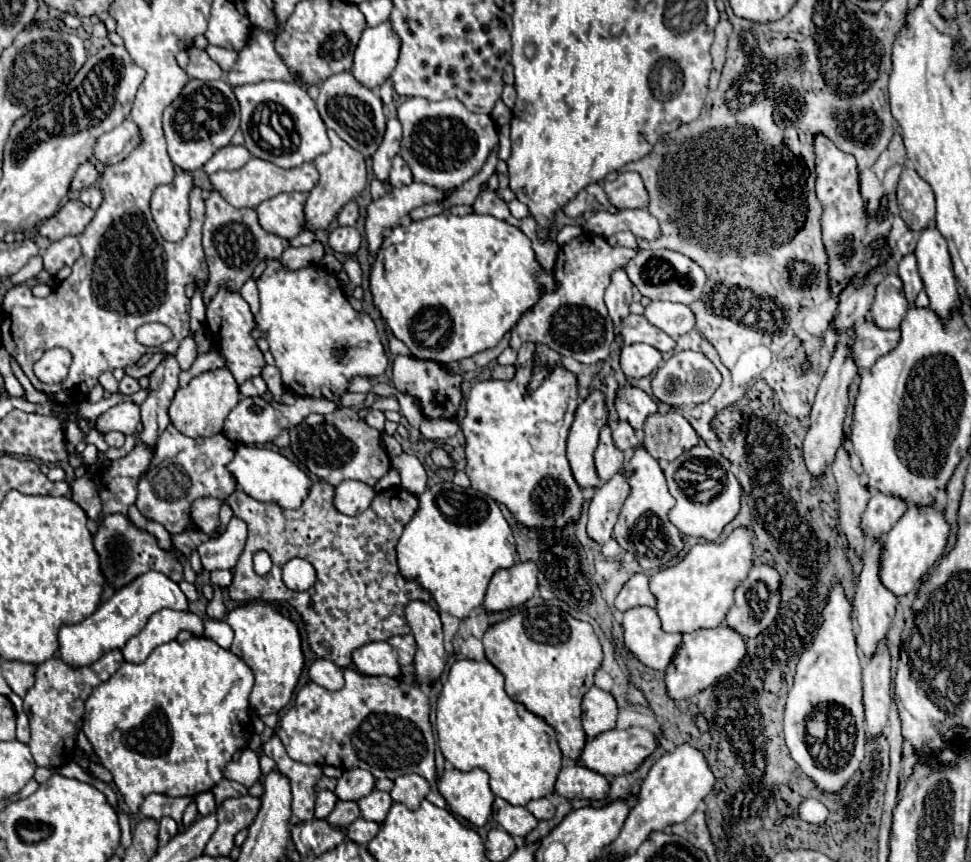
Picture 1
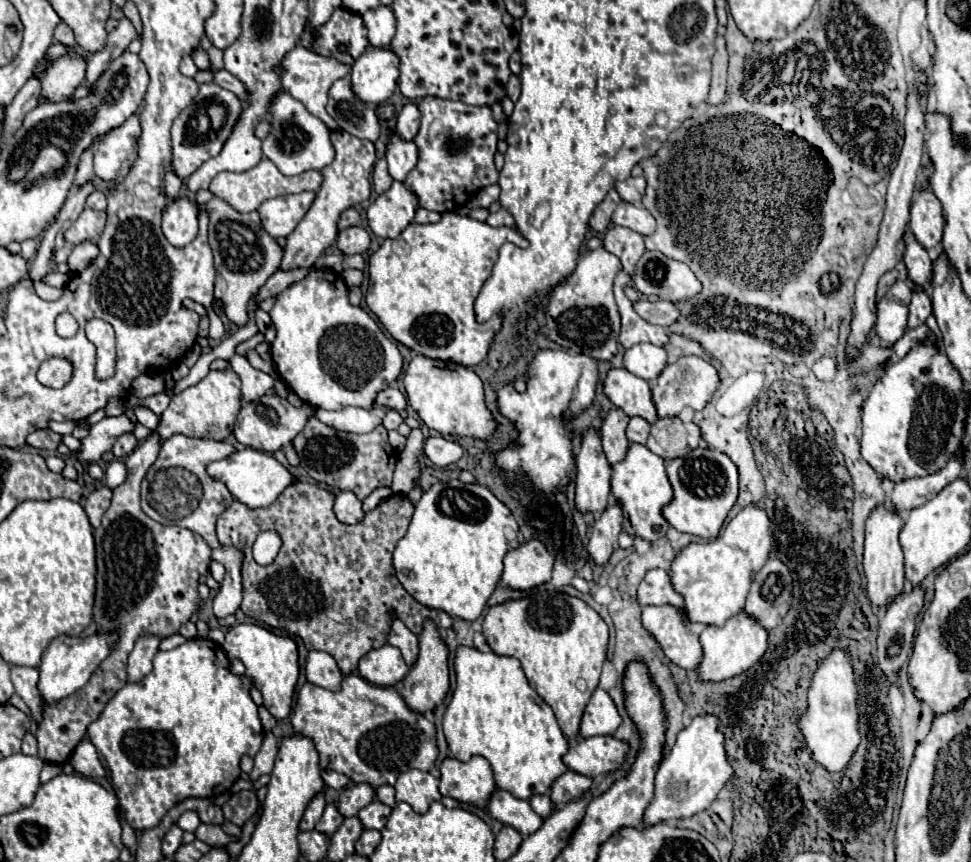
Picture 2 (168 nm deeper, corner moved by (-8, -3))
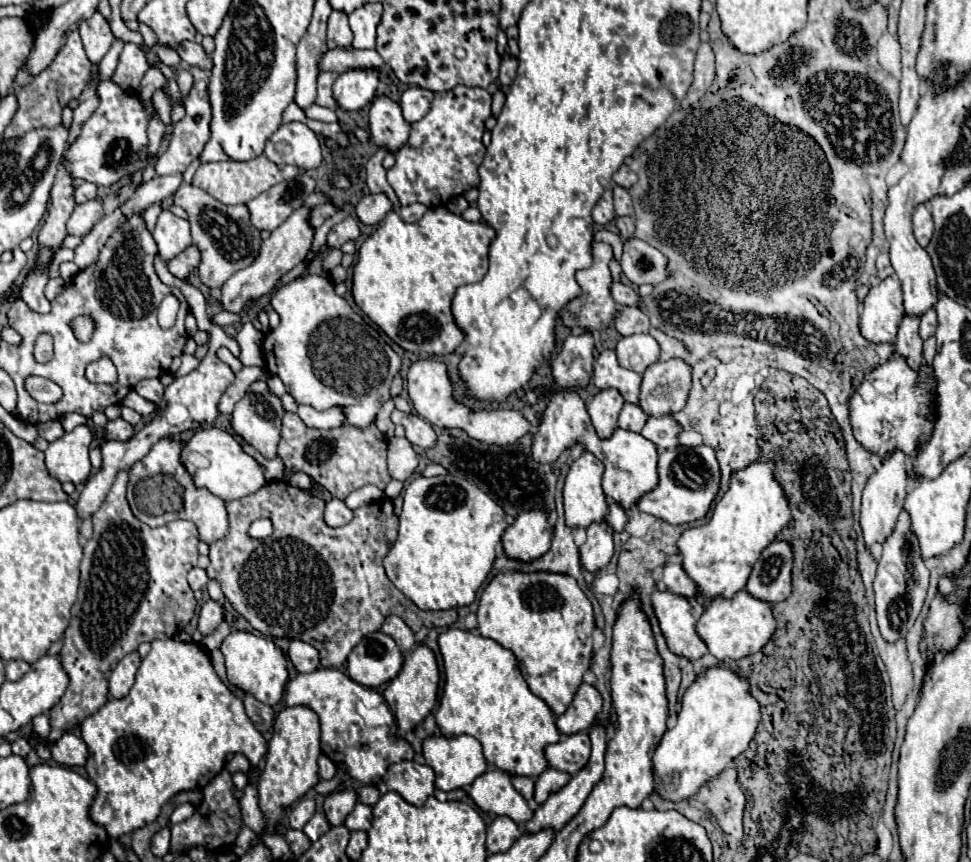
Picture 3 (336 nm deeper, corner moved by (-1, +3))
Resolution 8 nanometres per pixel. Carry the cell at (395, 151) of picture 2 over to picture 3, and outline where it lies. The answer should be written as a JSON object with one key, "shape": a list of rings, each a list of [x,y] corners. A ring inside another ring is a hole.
{"shape":[[[377,95],[369,109],[369,133],[377,145],[399,151],[409,137],[411,125],[403,119],[401,105],[387,95]]]}

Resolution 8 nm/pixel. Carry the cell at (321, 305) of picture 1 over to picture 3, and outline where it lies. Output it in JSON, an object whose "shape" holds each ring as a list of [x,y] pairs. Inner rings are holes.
{"shape":[[[319,275],[299,277],[283,285],[271,295],[271,305],[279,313],[281,323],[265,337],[263,353],[265,361],[271,365],[271,371],[277,373],[277,377],[281,377],[281,381],[285,383],[287,393],[297,403],[311,405],[317,411],[329,407],[345,409],[345,425],[367,429],[371,423],[375,423],[377,411],[391,397],[391,381],[401,369],[401,357],[385,343],[379,331],[371,327],[361,315],[357,315],[343,297],[335,295],[333,285],[327,277]]]}

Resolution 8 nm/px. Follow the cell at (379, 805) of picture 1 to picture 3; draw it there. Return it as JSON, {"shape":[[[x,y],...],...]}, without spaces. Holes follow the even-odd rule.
{"shape":[[[357,803],[355,809],[347,815],[345,819],[345,827],[349,831],[367,831],[371,827],[371,821],[373,821],[373,813],[371,813],[371,807],[363,805],[363,803]]]}

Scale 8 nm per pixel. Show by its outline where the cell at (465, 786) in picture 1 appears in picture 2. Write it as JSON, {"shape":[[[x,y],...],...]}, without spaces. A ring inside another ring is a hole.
{"shape":[[[472,757],[468,763],[444,759],[440,765],[440,793],[478,809],[488,807],[488,799],[496,791],[492,767],[484,757]]]}

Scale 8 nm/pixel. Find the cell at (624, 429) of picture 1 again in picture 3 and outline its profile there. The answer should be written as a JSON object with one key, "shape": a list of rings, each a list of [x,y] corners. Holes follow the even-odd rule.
{"shape":[[[625,403],[621,413],[619,413],[619,427],[621,429],[629,429],[629,431],[635,431],[639,433],[643,429],[647,421],[647,415],[643,413],[643,409],[639,405],[633,405],[633,403]]]}

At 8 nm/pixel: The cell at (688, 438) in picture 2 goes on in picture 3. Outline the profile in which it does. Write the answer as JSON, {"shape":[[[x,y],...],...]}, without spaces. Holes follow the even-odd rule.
{"shape":[[[671,415],[665,417],[649,417],[645,427],[641,429],[641,435],[655,443],[659,449],[673,449],[677,447],[677,435],[681,433],[681,425]]]}

